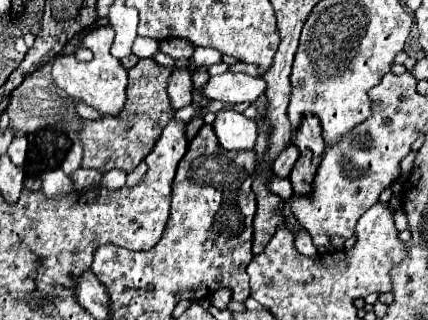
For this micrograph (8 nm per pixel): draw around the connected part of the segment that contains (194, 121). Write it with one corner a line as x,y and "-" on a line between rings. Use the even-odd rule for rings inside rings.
194,115
188,123
186,123
186,137
188,137
188,141
192,141
194,139
194,135
200,131
200,127
204,125
204,119
202,119
202,115

